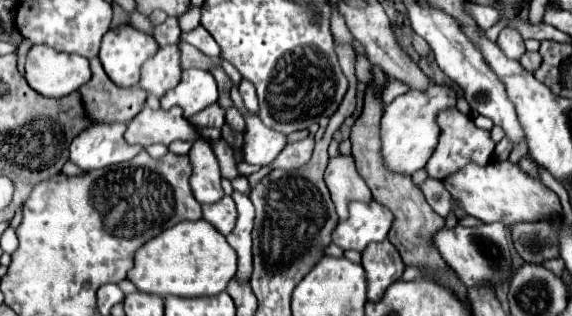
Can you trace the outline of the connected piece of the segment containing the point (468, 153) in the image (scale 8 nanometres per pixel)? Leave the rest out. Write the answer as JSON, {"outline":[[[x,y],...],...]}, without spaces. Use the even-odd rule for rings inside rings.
{"outline":[[[456,107],[446,109],[442,113],[438,113],[436,123],[440,127],[440,141],[430,157],[430,161],[426,163],[426,171],[430,179],[446,179],[450,173],[462,169],[468,163],[478,163],[478,165],[486,165],[492,161],[492,153],[494,153],[494,141],[490,139],[490,133],[484,129],[478,129],[472,123],[470,115],[460,113]]]}

